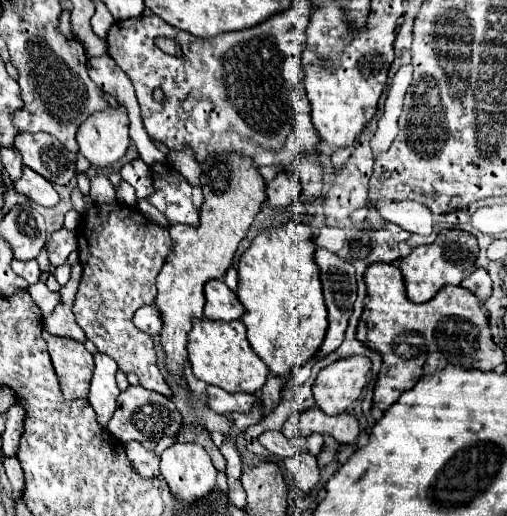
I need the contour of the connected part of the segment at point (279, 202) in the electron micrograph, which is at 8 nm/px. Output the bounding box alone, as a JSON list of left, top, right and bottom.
[266,173,300,209]

